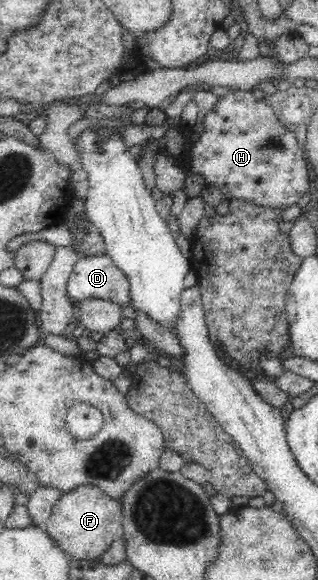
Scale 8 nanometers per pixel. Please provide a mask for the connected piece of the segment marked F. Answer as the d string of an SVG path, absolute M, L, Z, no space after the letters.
M81 485L69 492L62 493L55 502L51 516L46 520L44 529L69 558L95 561L113 544L116 537L122 536L122 506L119 500L107 496L99 487Z

